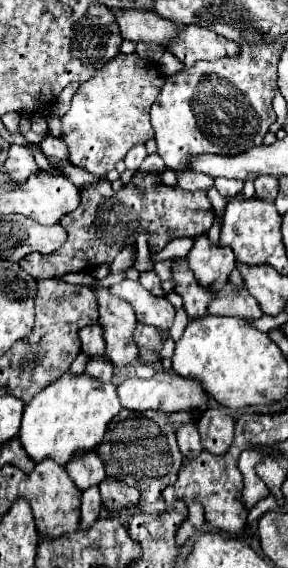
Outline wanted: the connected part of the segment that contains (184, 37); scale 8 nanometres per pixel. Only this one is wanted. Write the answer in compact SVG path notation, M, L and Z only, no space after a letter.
M183 25L177 31L177 37L171 39L165 49L173 53L185 67L191 67L195 61L217 61L221 57L237 55L237 43L229 41L215 31L199 25Z

